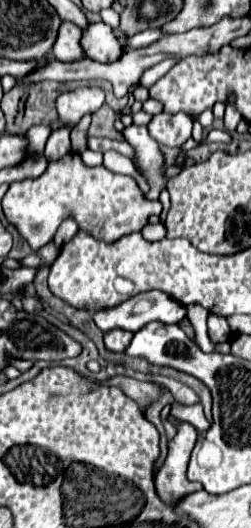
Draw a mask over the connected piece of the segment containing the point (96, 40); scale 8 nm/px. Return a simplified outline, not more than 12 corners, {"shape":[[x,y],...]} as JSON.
{"shape":[[105,23],[83,29],[81,47],[89,59],[113,63],[121,43]]}

